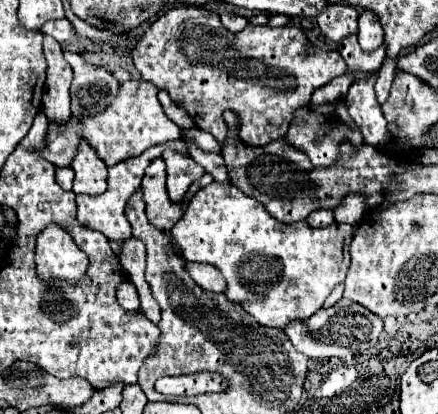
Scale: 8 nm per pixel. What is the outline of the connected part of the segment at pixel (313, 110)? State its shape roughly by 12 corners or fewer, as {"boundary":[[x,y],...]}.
{"boundary":[[343,100],[299,108],[285,142],[329,168],[365,144]]}

